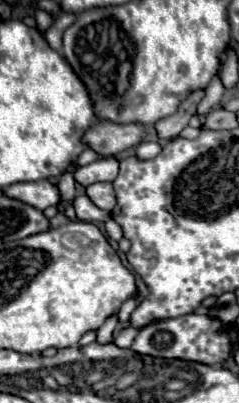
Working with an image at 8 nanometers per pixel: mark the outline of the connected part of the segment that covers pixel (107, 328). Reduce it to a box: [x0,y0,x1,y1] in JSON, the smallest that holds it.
[97,315,118,344]

